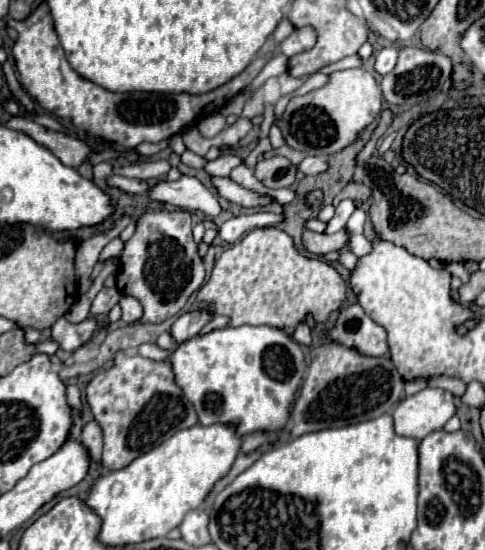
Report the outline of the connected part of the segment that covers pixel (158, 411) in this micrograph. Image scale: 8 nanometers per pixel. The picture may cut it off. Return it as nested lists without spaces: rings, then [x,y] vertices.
[[[117,351],[113,367],[97,373],[89,381],[85,395],[91,413],[103,431],[103,465],[109,471],[127,467],[133,459],[169,439],[175,431],[197,423],[197,413],[175,385],[167,361],[151,361],[141,355]]]

